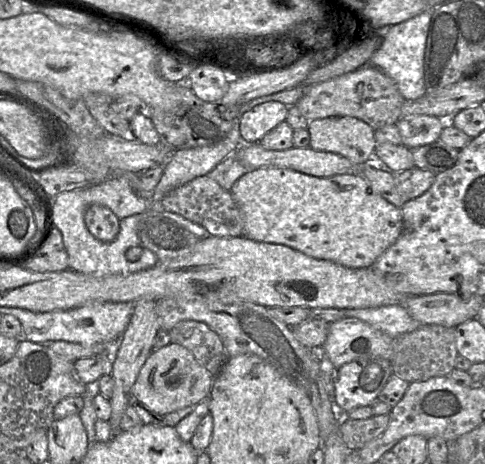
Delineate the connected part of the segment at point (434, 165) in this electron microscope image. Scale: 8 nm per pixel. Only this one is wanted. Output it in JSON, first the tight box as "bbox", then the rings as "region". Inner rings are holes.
{"bbox":[412,140,460,174],"region":[[[438,140],[412,150],[414,167],[439,174],[453,167],[459,158],[460,150]]]}

